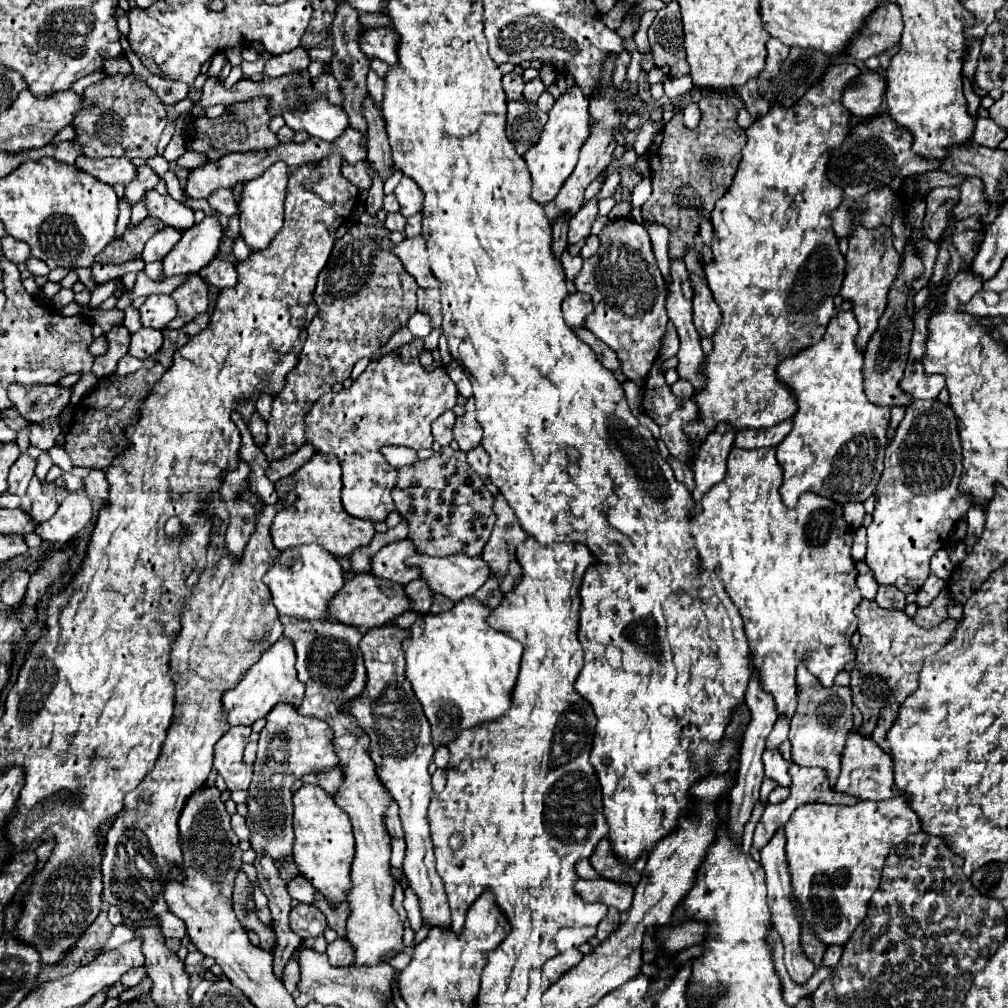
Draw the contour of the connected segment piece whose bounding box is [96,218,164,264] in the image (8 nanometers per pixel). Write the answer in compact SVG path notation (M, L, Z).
M146 218L138 228L130 228L126 230L124 238L110 242L98 256L96 262L102 264L124 264L130 262L134 258L138 258L144 250L144 244L164 228L162 222L158 222L158 226L154 228L154 218Z

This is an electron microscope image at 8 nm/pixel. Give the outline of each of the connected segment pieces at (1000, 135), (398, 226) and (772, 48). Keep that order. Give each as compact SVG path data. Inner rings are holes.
M978 118L972 138L976 144L982 144L986 148L996 148L1006 138L1006 132L994 120Z
M388 214L386 216L386 228L390 232L394 232L394 230L404 232L404 226L406 226L406 218L402 214Z
M770 38L766 48L768 48L768 60L766 60L762 78L774 76L774 72L778 72L778 68L782 66L782 60L786 60L786 56L788 56L788 46L784 46L778 38Z

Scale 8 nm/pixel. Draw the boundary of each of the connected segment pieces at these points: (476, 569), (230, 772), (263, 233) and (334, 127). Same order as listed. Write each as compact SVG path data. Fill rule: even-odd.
M414 554L406 558L408 568L410 564L420 570L420 578L432 592L444 594L452 602L472 596L488 580L490 574L486 562L480 556L470 558L466 554L452 554L444 558Z
M234 726L230 728L214 746L214 768L224 778L228 790L248 790L252 780L252 768L244 762L244 748L250 742L250 726Z
M276 162L264 170L262 176L244 182L240 194L240 234L250 250L264 250L268 248L270 240L282 228L284 222L284 198L286 198L286 184L288 184L288 166L284 162Z
M322 94L306 104L304 110L284 110L282 118L286 120L286 126L292 130L306 130L310 136L322 138L322 140L334 140L338 134L342 134L348 126L346 112L342 112L340 106L334 106L328 102L328 98Z

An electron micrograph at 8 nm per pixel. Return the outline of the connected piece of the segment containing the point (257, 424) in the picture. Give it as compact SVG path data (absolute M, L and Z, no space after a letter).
M254 412L252 420L250 420L250 432L252 432L252 436L254 436L256 446L262 448L264 442L266 442L266 436L268 436L268 434L266 434L266 422L260 418L258 412Z

